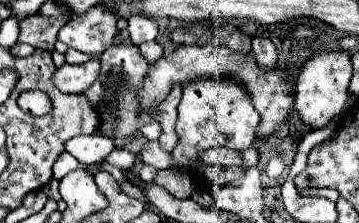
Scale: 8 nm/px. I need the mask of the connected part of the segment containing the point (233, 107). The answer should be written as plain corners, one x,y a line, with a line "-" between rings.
203,78
187,84
183,88
183,98
177,108
177,122
175,132
179,136
179,142
173,150
175,164
171,164
169,170
177,174
187,174
195,180
195,184
203,184
205,178
201,178
201,166
207,166
199,160
199,152
209,148
233,148
233,150
245,150
255,140
255,128
259,124
261,116
251,106
251,96
247,90
235,80
213,80

